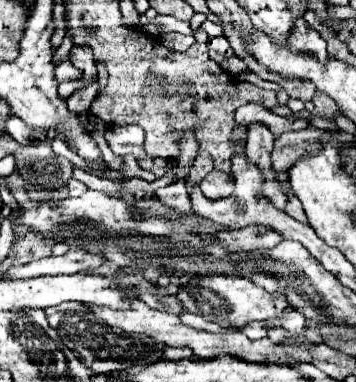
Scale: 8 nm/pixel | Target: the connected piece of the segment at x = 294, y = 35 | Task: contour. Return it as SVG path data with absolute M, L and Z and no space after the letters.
M302 16L292 28L294 30L290 30L288 48L298 48L298 52L314 52L314 56L322 56L322 60L326 60L326 40L314 28L310 28Z

